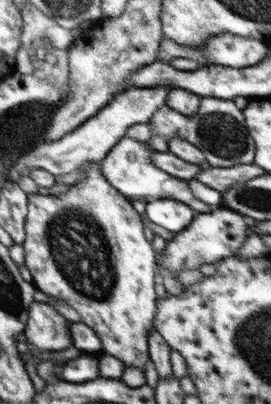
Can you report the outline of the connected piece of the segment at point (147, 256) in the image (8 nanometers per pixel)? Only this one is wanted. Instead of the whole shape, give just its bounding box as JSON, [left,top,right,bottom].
[21,161,157,370]

